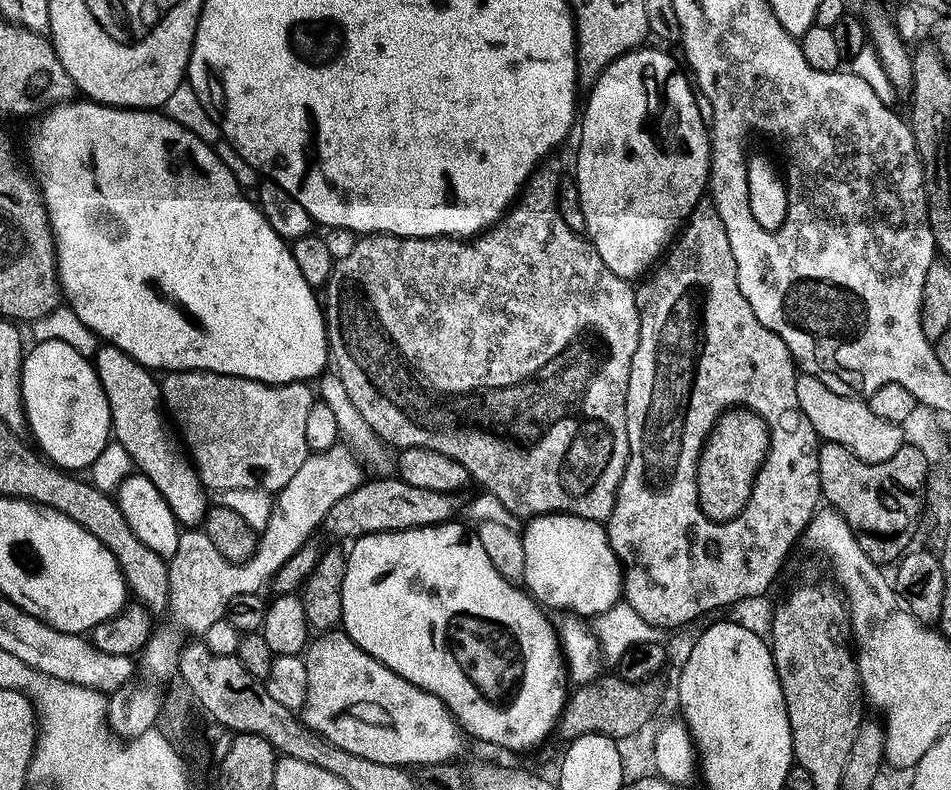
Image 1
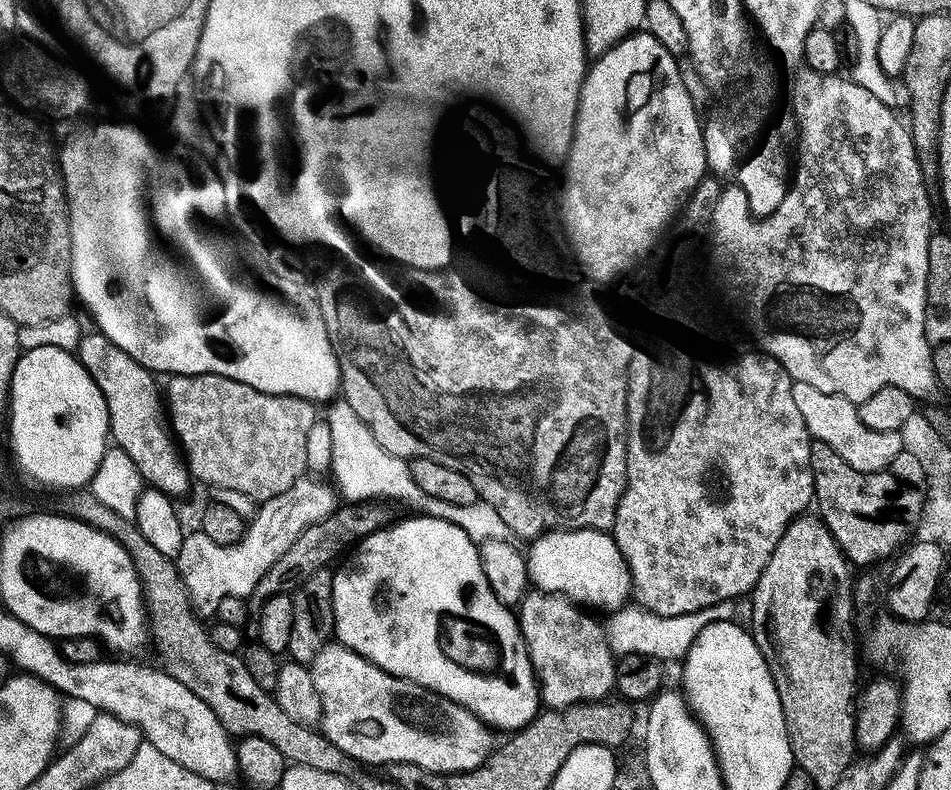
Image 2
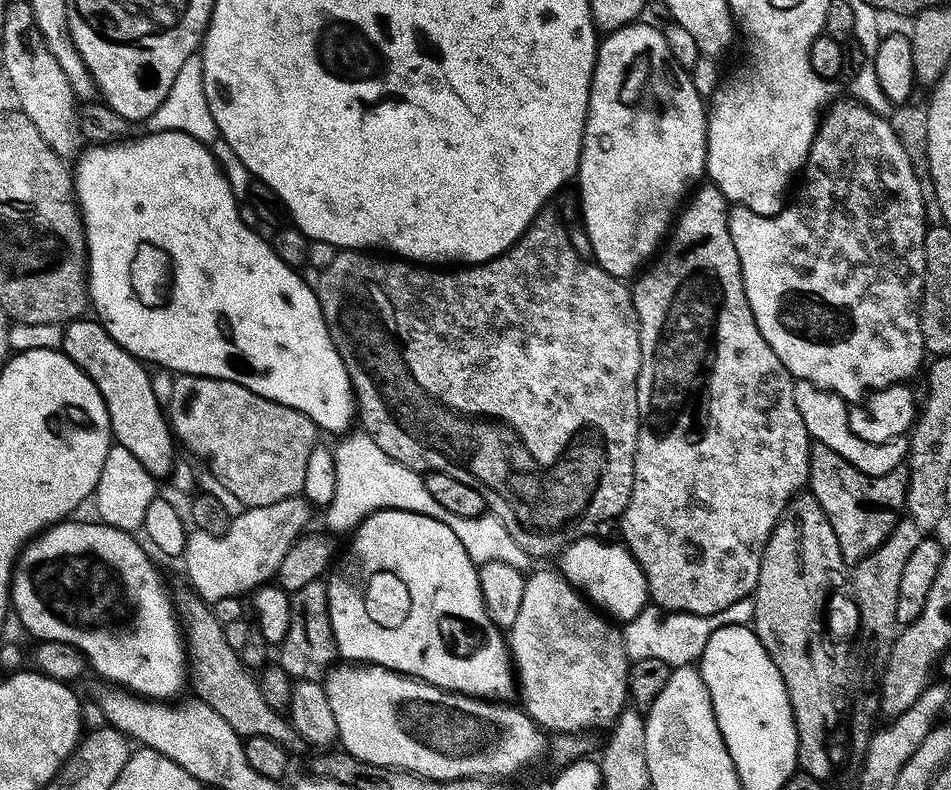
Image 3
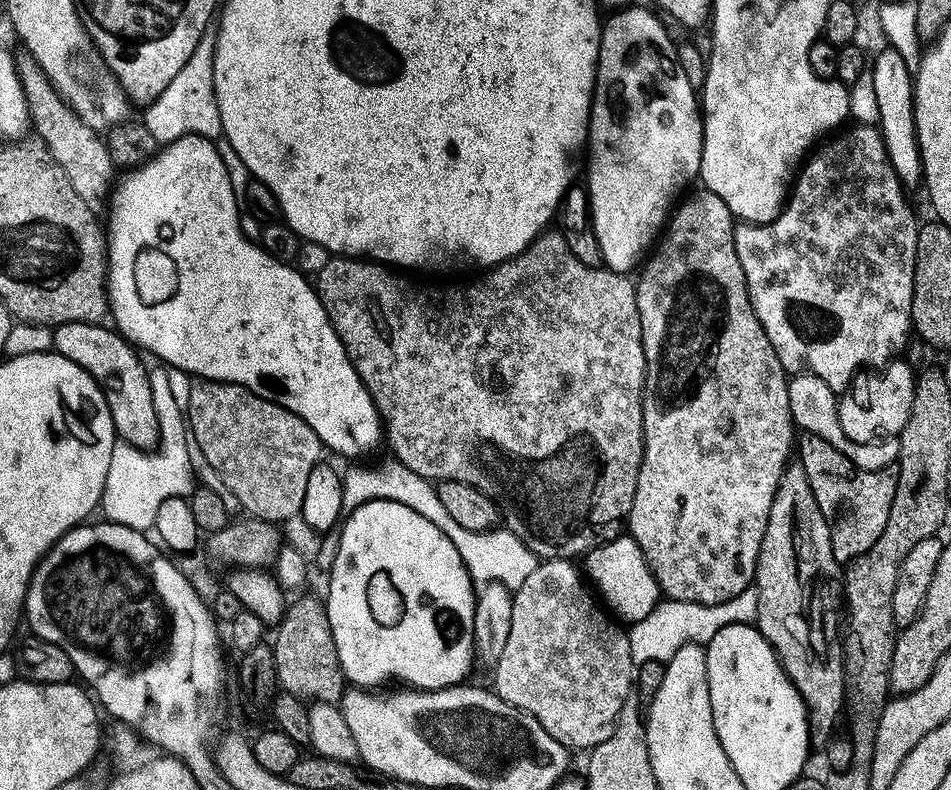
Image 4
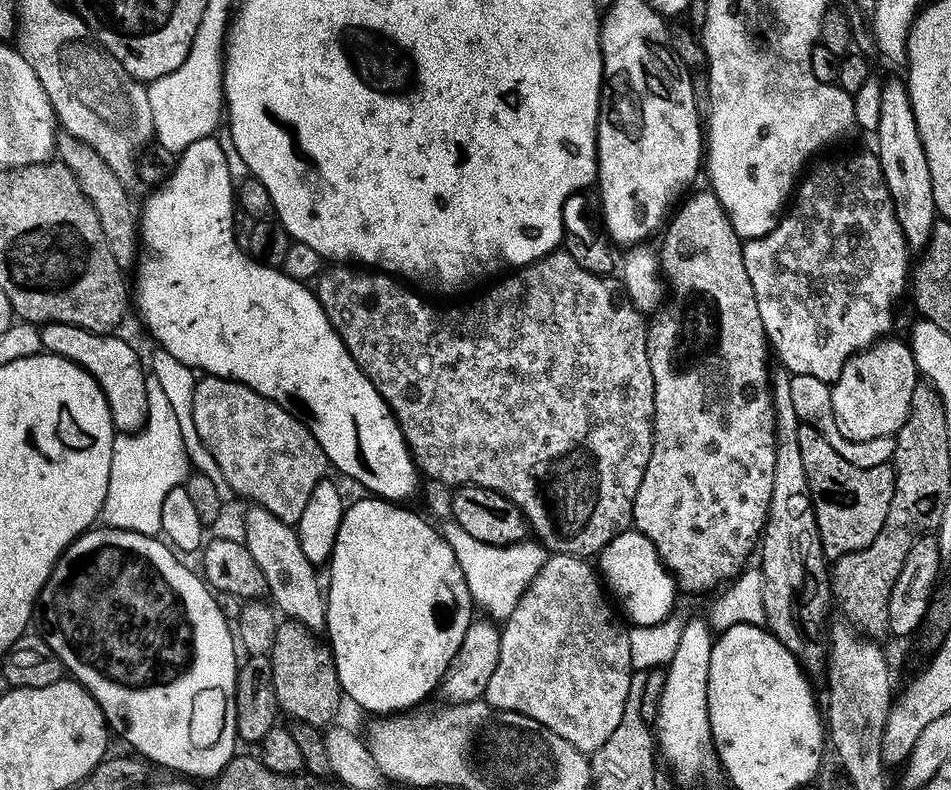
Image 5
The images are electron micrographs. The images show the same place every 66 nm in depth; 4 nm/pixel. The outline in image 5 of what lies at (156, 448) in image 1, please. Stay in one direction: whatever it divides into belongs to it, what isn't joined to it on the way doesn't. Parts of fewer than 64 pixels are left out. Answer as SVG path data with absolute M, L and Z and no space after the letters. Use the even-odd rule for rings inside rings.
M45 324L40 328L40 347L45 353L61 356L80 368L85 368L96 379L96 384L108 403L112 426L117 433L138 432L144 427L148 417L144 381L146 368L142 363L142 356L120 334L92 333L69 324Z

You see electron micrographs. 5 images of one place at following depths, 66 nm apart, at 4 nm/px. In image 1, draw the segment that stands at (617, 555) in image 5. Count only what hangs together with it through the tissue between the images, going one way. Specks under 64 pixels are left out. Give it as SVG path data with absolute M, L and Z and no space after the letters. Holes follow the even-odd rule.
M546 512L525 524L522 584L533 600L545 609L564 608L560 610L581 618L598 617L622 600L624 574L601 521L578 518L569 512Z

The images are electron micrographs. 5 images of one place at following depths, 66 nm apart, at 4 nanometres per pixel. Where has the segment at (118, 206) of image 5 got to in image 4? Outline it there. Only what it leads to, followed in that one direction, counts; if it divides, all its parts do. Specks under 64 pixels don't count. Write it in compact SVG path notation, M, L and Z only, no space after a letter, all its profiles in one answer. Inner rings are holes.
M27 54L21 57L16 60L16 73L19 74L22 82L22 90L28 103L30 124L34 132L35 128L37 132L35 135L48 149L54 162L58 162L58 166L66 170L66 178L70 178L70 186L78 190L78 195L88 204L99 205L99 200L109 195L110 181L113 179L112 172L114 172L114 165L101 133L95 132L93 128L80 121L78 114L74 114L72 107L57 94L54 85L36 65L34 57Z

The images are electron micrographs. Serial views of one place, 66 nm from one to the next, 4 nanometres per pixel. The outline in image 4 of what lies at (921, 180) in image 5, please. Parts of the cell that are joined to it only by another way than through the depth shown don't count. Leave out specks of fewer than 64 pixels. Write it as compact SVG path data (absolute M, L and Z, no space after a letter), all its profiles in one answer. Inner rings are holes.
M887 46L881 48L881 52L876 56L876 61L873 59L870 64L875 97L878 98L878 127L900 183L904 185L905 189L912 190L915 184L921 183L924 175L924 167L920 164L920 147L916 141L916 115L912 105L914 72L913 69L906 66L906 62L902 60L902 54L898 54L898 50Z

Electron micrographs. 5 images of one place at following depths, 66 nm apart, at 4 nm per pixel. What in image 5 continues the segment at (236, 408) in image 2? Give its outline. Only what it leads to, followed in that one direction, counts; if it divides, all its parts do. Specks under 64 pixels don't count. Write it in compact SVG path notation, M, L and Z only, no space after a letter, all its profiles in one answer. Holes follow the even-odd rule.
M207 374L201 375L194 386L192 413L198 438L202 438L206 450L214 454L214 462L218 462L218 470L222 470L233 493L237 497L245 496L255 507L270 510L270 514L274 514L274 518L278 518L283 524L295 526L314 491L314 486L325 479L327 472L324 471L329 471L330 468L322 446L318 446L308 425L270 398L250 390L250 386Z

